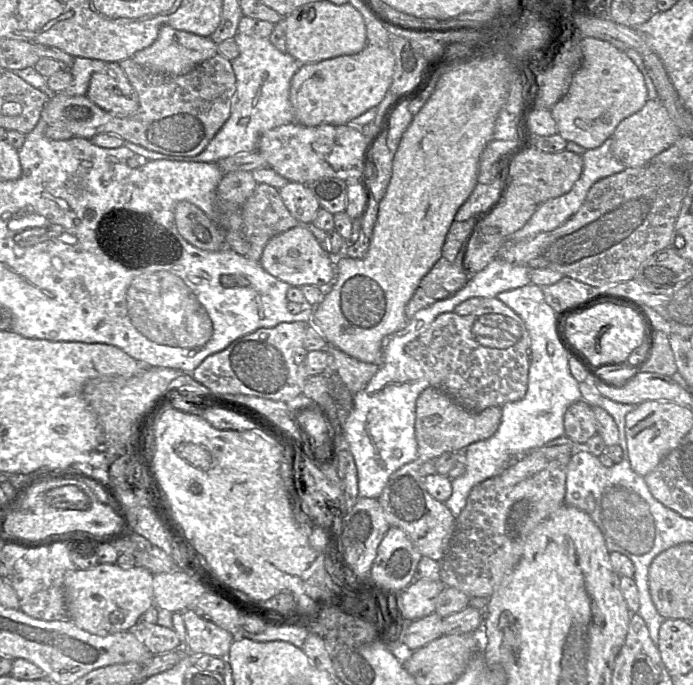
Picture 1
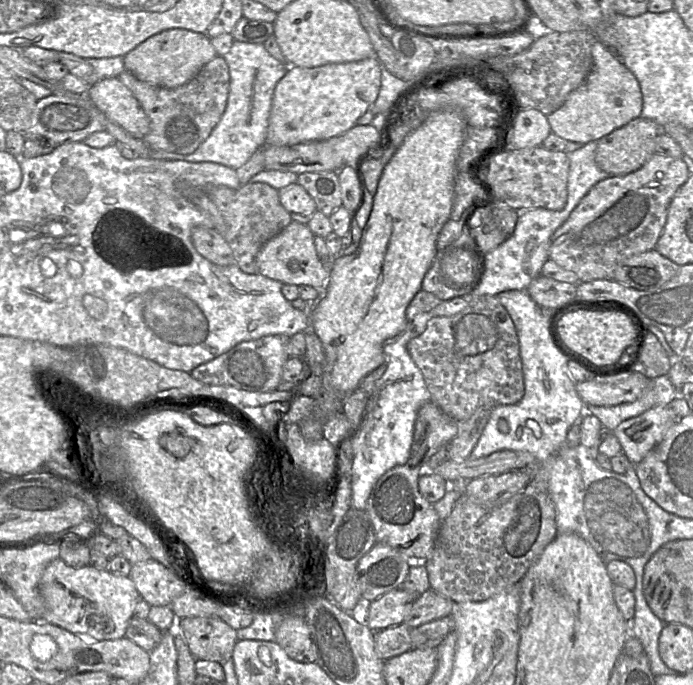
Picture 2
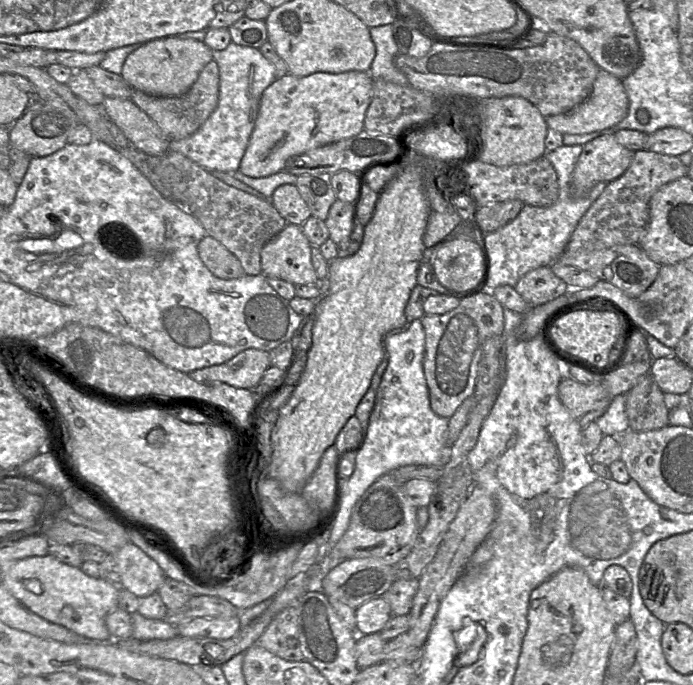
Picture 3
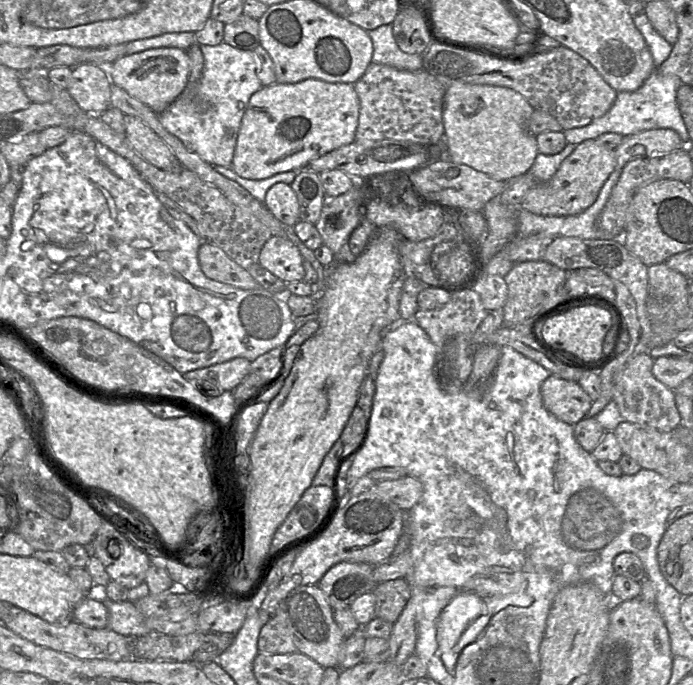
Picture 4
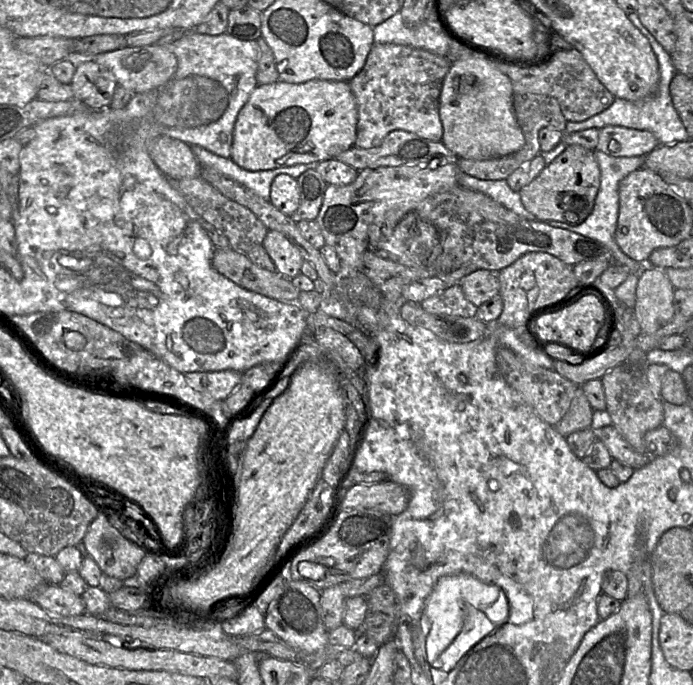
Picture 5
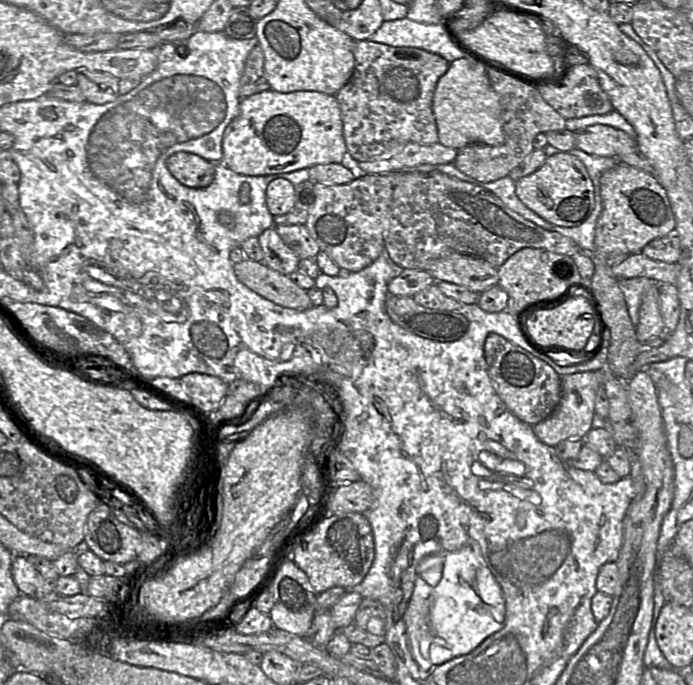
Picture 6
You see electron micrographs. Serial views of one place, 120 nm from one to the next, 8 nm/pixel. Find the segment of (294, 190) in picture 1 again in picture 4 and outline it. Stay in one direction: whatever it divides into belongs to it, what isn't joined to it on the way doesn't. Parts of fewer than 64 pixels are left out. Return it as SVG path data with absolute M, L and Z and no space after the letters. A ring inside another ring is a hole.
M275 183L266 192L263 203L283 224L294 226L299 221L299 202L291 185Z

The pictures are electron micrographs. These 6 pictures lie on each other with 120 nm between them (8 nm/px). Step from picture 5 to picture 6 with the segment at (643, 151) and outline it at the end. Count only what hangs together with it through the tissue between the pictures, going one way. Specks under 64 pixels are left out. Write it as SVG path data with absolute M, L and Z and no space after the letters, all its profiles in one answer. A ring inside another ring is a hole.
M594 124L576 132L576 148L589 154L610 157L638 150L635 138L612 126Z

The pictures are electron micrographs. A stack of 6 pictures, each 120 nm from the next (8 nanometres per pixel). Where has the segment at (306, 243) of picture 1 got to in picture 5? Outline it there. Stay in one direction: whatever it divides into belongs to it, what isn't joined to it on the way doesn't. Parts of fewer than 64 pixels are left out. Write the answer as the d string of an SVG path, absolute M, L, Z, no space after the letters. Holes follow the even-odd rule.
M269 230L262 247L275 265L275 270L288 279L300 273L303 257L296 246L279 231Z

